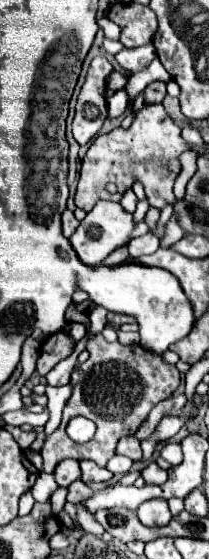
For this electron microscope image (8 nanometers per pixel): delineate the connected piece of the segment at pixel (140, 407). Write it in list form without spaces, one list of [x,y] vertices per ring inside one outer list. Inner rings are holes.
[[[95,334],[87,340],[87,350],[89,360],[77,364],[71,372],[73,396],[63,410],[63,420],[59,428],[45,438],[41,448],[45,472],[53,472],[55,466],[65,458],[93,460],[99,466],[105,466],[115,454],[117,442],[123,436],[135,434],[147,414],[161,400],[167,400],[179,386],[179,370],[173,364],[167,364],[159,354],[153,354],[139,344],[123,346],[119,342],[107,342],[101,334]],[[73,416],[85,416],[95,422],[97,432],[89,442],[77,444],[67,436],[65,426]]]

